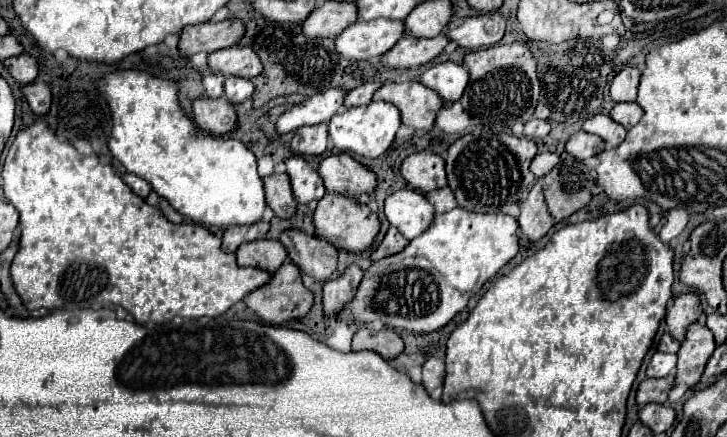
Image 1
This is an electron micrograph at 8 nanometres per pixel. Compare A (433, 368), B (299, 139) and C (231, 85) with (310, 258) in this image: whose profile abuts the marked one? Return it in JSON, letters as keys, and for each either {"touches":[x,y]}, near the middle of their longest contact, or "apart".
{"A":"apart","B":"apart","C":"apart"}

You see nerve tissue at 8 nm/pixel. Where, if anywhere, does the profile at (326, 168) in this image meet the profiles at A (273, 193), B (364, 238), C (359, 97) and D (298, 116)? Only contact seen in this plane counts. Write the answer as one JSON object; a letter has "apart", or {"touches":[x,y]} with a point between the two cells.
{"A":"apart","B":{"touches":[343,194]},"C":"apart","D":"apart"}

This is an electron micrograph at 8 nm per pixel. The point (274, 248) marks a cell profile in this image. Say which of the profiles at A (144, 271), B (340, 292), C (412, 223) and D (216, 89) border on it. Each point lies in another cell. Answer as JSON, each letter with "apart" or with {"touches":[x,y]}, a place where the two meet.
{"A":{"touches":[251,266]},"B":"apart","C":"apart","D":"apart"}

